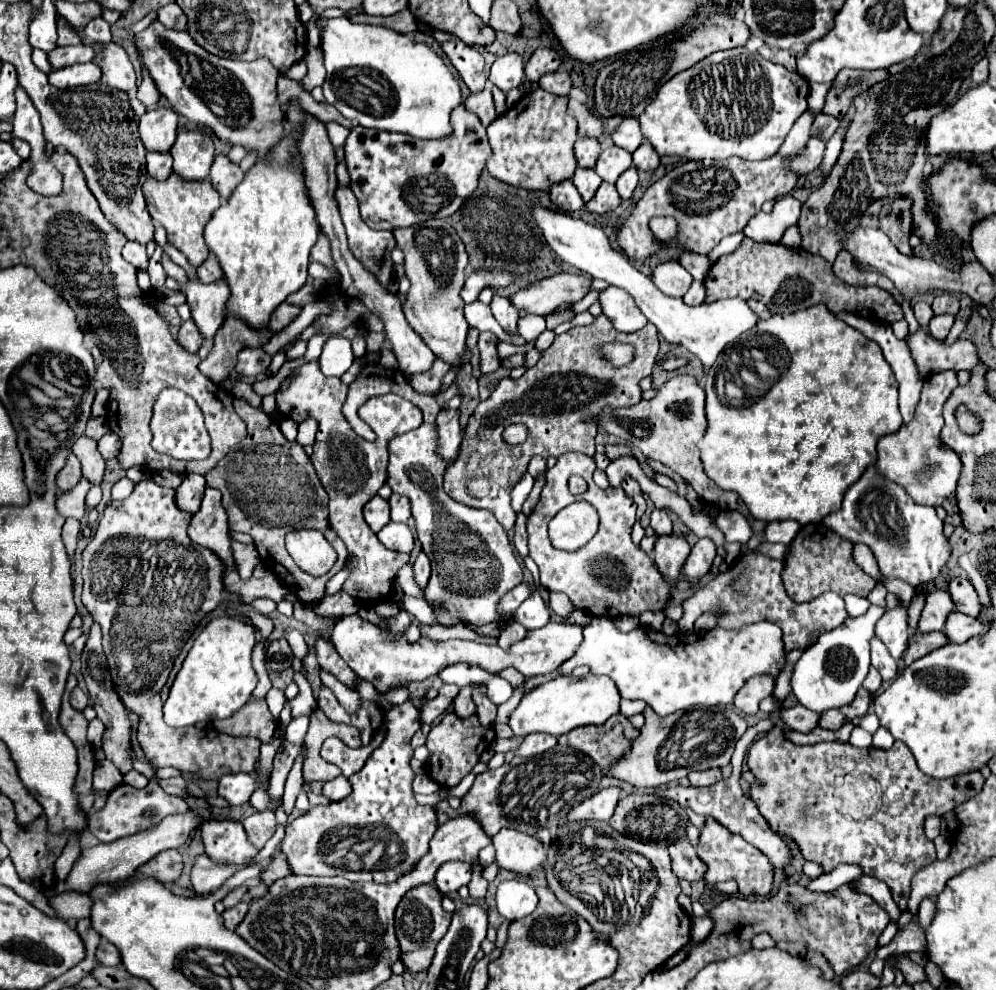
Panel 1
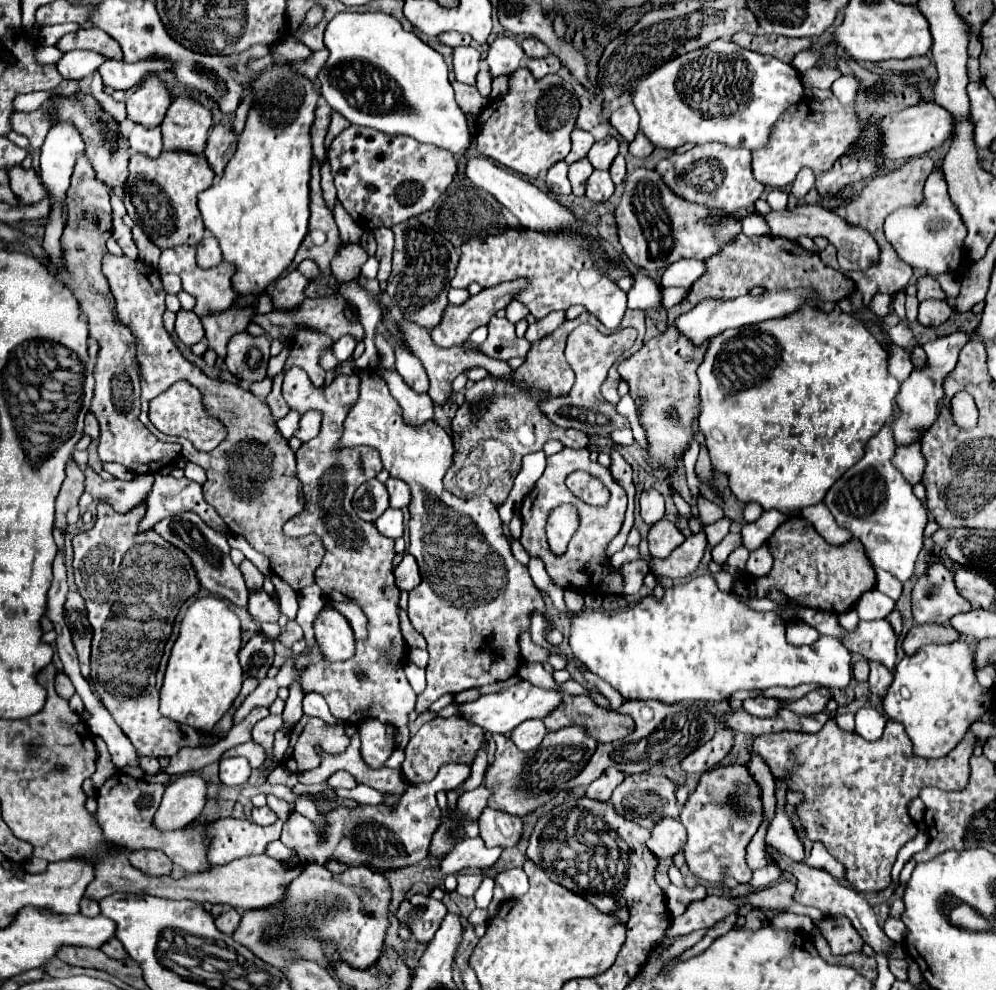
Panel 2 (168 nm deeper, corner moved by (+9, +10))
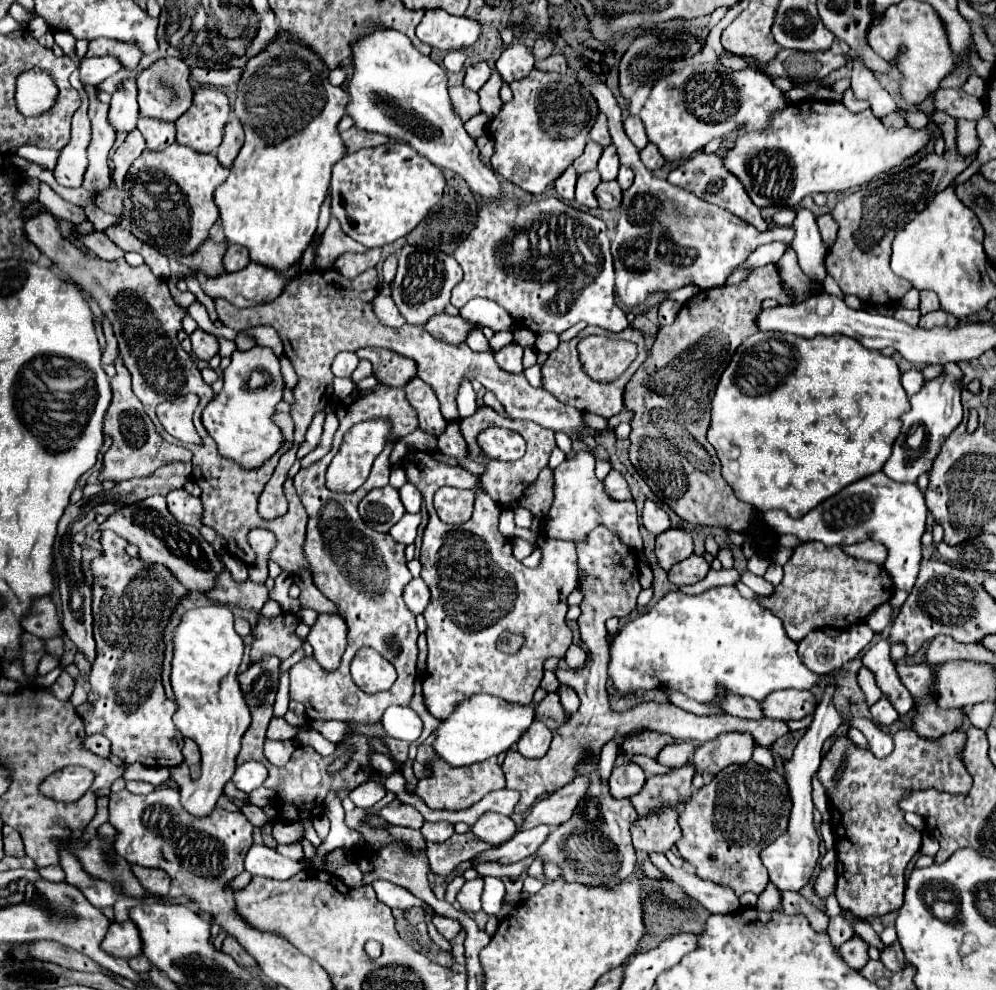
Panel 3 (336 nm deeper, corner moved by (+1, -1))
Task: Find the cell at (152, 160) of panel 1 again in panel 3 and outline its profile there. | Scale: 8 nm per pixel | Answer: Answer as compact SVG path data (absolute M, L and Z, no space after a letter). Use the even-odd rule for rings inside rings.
M139 118L137 128L145 138L147 150L159 152L163 148L169 148L175 142L175 124L173 122L163 122L163 120L153 120L153 118Z

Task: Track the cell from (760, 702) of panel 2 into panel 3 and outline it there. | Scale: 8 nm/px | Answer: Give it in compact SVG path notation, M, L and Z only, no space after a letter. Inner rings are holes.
M725 696L725 700L719 706L731 716L739 716L739 718L747 718L747 720L763 718L761 702L751 700L749 696Z

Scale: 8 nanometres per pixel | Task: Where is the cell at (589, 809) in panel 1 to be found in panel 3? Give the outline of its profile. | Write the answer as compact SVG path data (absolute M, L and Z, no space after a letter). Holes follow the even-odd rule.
M627 764L627 766L619 766L613 770L611 778L609 778L609 792L611 796L615 796L615 800L619 798L629 798L633 794L637 794L645 784L645 774L641 770L641 766L637 764Z

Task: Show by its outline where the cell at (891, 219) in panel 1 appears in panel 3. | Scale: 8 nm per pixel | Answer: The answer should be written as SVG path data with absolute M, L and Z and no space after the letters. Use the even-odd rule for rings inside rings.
M935 112L933 122L943 130L947 148L945 156L929 154L913 168L907 168L893 176L875 178L869 184L861 186L859 192L837 202L837 206L833 208L831 216L839 224L839 232L835 244L827 252L825 264L827 272L835 278L843 294L853 294L863 302L873 305L888 305L897 304L912 288L909 281L891 272L889 258L891 258L893 236L929 204L931 200L929 194L937 194L939 190L943 190L947 184L955 180L955 176L959 176L975 160L975 156L963 158L957 154L955 120L949 114ZM861 236L875 236L875 245L869 246L869 242Z

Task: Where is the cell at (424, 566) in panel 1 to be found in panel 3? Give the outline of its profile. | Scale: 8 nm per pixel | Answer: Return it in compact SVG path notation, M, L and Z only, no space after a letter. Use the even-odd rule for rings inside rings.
M413 578L405 590L403 590L403 600L407 604L407 608L413 612L413 614L421 614L425 610L425 606L429 604L429 588L427 584L423 582L423 578Z

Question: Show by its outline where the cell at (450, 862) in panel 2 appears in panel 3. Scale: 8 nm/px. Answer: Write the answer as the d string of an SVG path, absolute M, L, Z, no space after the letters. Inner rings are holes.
M545 824L543 826L535 826L535 828L527 830L527 832L517 832L505 844L475 856L475 860L471 860L471 864L479 864L479 862L513 864L513 862L519 862L519 860L531 856L539 848L539 844L545 842L549 832L551 832L551 826L545 826Z

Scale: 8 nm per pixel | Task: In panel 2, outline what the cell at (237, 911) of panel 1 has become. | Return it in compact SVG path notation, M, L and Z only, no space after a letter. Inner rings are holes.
M229 909L229 911L225 911L221 917L215 919L215 925L217 925L217 929L219 929L221 933L233 935L235 929L237 929L237 925L239 925L239 921L241 921L241 915L235 913L235 909Z

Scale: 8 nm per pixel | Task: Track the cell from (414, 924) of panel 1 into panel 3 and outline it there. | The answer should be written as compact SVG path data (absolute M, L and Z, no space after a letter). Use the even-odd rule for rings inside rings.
M433 914L431 922L435 924L437 932L443 934L447 940L453 940L457 936L457 932L461 930L461 924L457 920L451 920L451 918L445 918L445 916L439 916L439 914Z

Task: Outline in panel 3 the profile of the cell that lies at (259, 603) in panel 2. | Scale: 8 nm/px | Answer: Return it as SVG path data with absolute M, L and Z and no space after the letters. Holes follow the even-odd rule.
M223 570L217 578L217 586L215 590L207 592L207 598L217 600L221 604L229 604L229 606L237 606L243 610L255 610L261 612L261 608L269 602L269 590L261 584L253 584L253 582L243 582L237 584L231 574L227 570Z

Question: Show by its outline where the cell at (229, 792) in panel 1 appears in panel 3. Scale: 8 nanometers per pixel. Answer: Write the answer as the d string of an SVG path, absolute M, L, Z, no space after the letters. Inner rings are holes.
M245 762L243 766L237 766L233 774L233 784L249 794L255 788L259 788L265 782L265 778L267 778L267 770L261 762Z

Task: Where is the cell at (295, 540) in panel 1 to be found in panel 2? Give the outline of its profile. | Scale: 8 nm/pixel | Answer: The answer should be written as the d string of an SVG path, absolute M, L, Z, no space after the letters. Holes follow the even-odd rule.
M291 367L285 373L283 397L291 410L305 413L319 409L323 413L321 433L315 439L301 445L295 453L297 455L295 477L303 485L305 509L293 519L289 519L283 529L289 537L315 533L323 541L325 555L323 563L315 571L315 583L323 589L325 595L331 595L335 589L363 609L367 617L369 639L357 641L355 657L337 665L325 665L325 661L319 661L309 667L297 667L295 657L287 659L273 679L271 677L263 679L259 687L241 703L241 707L235 711L235 723L243 721L255 707L269 707L277 699L277 691L281 687L291 687L295 681L299 681L303 693L315 691L323 695L331 709L331 715L341 721L359 723L365 719L379 719L395 727L405 727L409 723L407 715L415 709L417 695L411 689L405 673L401 673L405 665L407 645L399 629L401 591L397 589L393 577L395 541L383 537L373 523L361 521L351 507L355 489L361 483L373 479L383 469L383 465L377 449L341 449L341 451L337 449L337 441L343 433L345 415L359 399L359 377L339 375L337 379L333 379L329 387L321 391L321 387L315 389L311 385L303 369ZM357 669L365 671L363 679L357 679L355 675Z

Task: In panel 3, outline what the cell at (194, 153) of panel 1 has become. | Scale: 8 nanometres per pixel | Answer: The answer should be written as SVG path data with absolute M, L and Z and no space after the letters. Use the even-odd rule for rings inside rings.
M197 88L191 108L175 122L177 144L189 146L197 152L217 150L227 118L227 96L217 88Z

